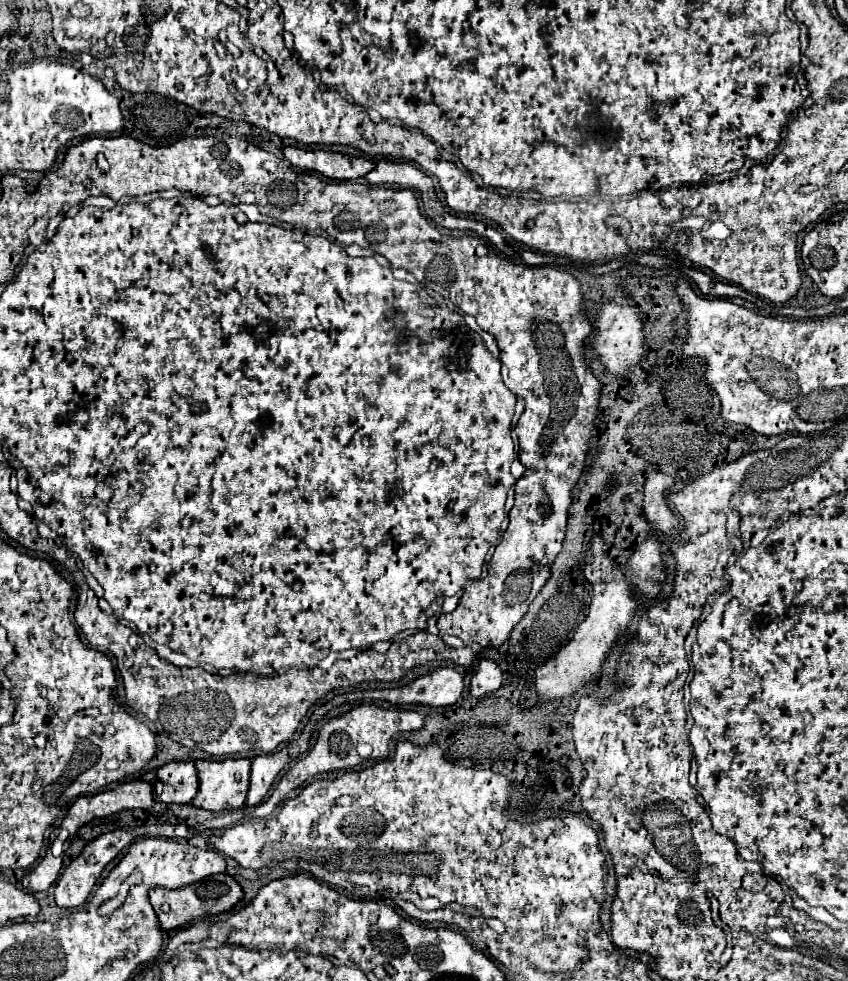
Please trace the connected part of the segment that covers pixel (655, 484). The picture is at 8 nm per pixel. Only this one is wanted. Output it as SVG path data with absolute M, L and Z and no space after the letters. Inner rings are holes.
M650 474L644 484L644 514L648 522L656 524L658 530L664 534L670 534L676 524L674 514L668 510L666 504L666 494L674 486L674 478L668 474Z

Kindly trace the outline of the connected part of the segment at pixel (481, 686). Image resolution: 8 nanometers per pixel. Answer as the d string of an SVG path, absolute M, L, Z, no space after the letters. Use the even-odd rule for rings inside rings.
M482 658L478 660L478 668L476 674L472 674L472 682L470 682L470 694L472 696L484 696L486 692L498 690L502 682L502 670L494 660Z

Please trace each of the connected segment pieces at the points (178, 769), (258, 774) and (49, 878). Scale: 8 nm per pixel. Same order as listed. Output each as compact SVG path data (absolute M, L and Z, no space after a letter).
M168 762L162 768L158 768L156 774L162 778L164 784L162 794L158 796L160 802L192 802L192 798L198 792L198 776L194 762Z
M286 748L272 752L272 754L260 754L260 756L252 758L250 790L248 790L246 806L258 806L268 796L268 790L270 790L274 778L288 764L288 760L290 760L290 756L288 756Z
M44 856L42 862L24 876L22 880L24 888L26 890L46 890L48 886L52 886L60 874L60 866L62 866L60 862L62 860L56 856Z

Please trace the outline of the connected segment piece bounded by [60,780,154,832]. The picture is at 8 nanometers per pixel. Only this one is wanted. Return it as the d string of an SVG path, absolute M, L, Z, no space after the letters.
M144 780L124 782L112 790L104 790L90 796L80 796L66 812L60 828L68 832L76 832L82 824L90 822L92 818L104 818L120 810L142 808L148 810L154 802L152 784Z

